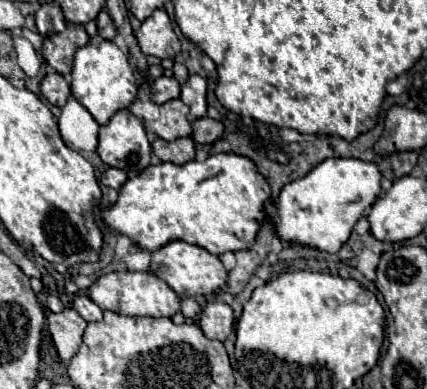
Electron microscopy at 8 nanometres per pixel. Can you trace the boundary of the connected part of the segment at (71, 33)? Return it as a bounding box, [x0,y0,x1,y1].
[42,24,90,76]

